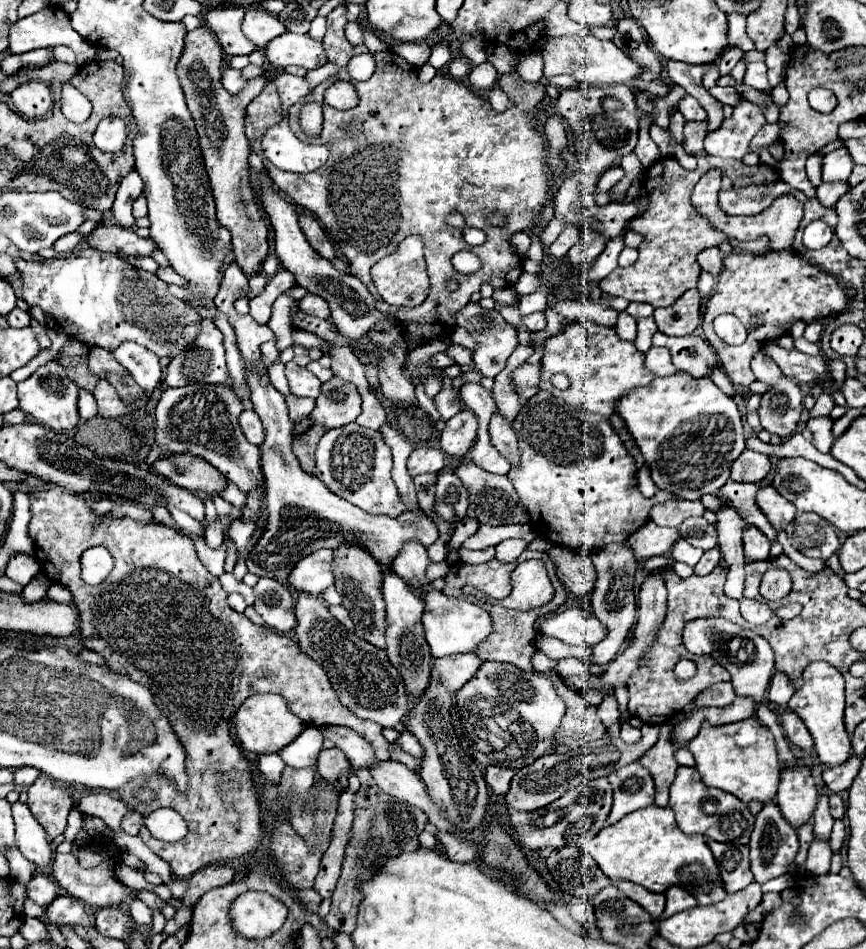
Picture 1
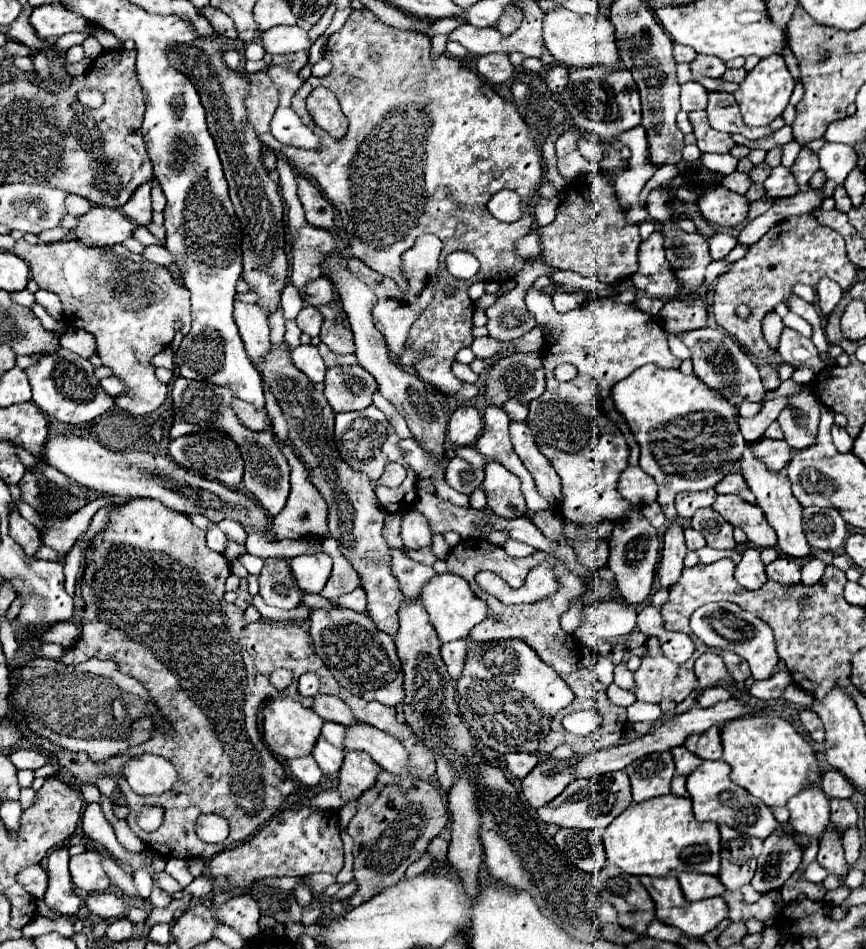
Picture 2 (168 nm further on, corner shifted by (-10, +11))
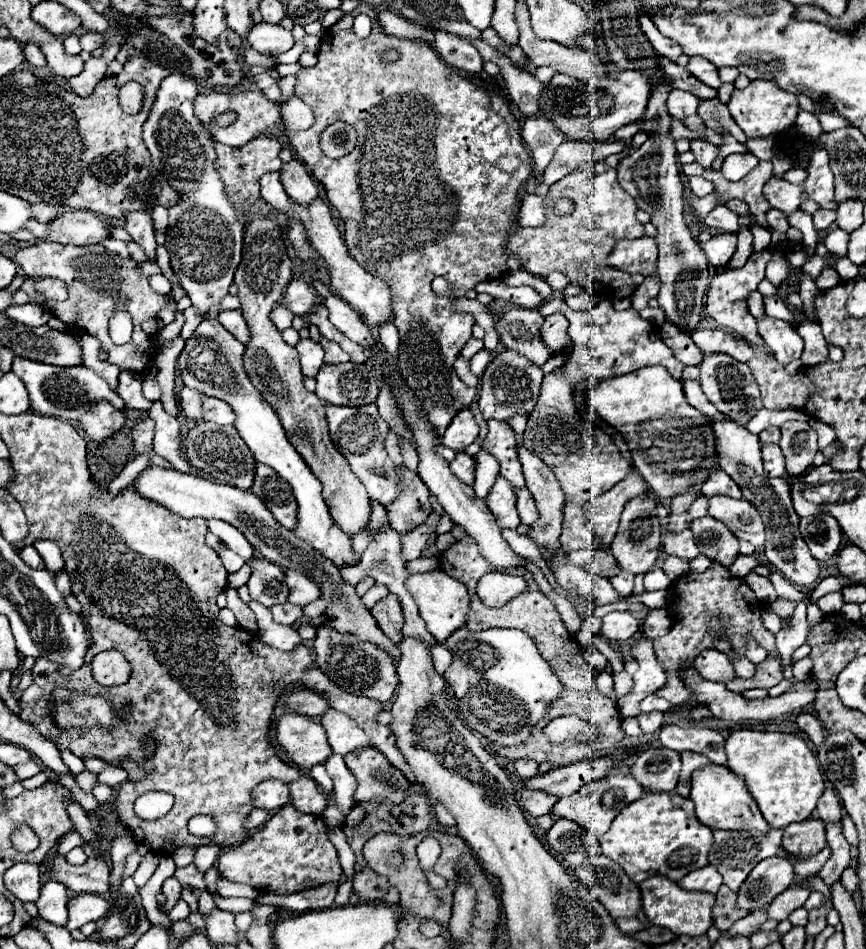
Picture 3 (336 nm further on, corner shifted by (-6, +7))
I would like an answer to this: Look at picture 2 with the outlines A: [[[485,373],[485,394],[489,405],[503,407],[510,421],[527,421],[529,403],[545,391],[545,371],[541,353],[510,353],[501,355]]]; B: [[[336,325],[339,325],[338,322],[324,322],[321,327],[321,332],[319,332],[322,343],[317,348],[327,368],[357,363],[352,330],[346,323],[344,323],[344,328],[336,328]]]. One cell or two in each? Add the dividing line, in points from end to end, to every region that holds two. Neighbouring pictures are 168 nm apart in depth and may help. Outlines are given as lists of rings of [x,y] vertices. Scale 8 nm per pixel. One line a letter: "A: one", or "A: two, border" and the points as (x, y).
A: two, border (528, 403), (511, 398), (503, 406)
B: two, border (322, 343), (325, 343), (336, 353), (354, 354)

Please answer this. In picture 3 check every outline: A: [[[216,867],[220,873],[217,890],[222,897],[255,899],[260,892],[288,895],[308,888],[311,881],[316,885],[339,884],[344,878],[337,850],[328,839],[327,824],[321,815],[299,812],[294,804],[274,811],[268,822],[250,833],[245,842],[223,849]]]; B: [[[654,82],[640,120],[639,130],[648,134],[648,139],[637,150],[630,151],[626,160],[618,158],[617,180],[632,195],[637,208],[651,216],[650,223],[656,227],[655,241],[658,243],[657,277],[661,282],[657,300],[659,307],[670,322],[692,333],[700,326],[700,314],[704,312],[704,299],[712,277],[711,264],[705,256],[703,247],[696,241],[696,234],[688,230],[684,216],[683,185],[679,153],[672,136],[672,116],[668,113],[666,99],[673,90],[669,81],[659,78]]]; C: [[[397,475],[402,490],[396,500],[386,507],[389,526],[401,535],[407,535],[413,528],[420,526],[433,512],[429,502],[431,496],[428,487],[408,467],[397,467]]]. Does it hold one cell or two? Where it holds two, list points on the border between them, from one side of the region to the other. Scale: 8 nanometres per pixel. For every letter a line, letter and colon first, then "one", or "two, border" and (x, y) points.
A: two, border (220, 877), (233, 882), (251, 885), (259, 892)
B: one
C: one

